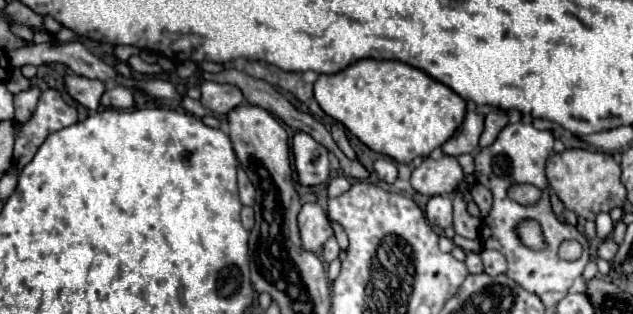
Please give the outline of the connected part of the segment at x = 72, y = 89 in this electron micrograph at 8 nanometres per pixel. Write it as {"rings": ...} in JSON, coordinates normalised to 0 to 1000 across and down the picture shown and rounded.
{"rings":[[[107,236],[104,242],[104,287],[107,299],[126,325],[130,338],[142,344],[142,350],[152,350],[155,331],[158,331],[158,312],[167,287],[164,261],[158,255],[142,255],[142,248],[133,248],[133,242],[123,242],[123,236]]]}

